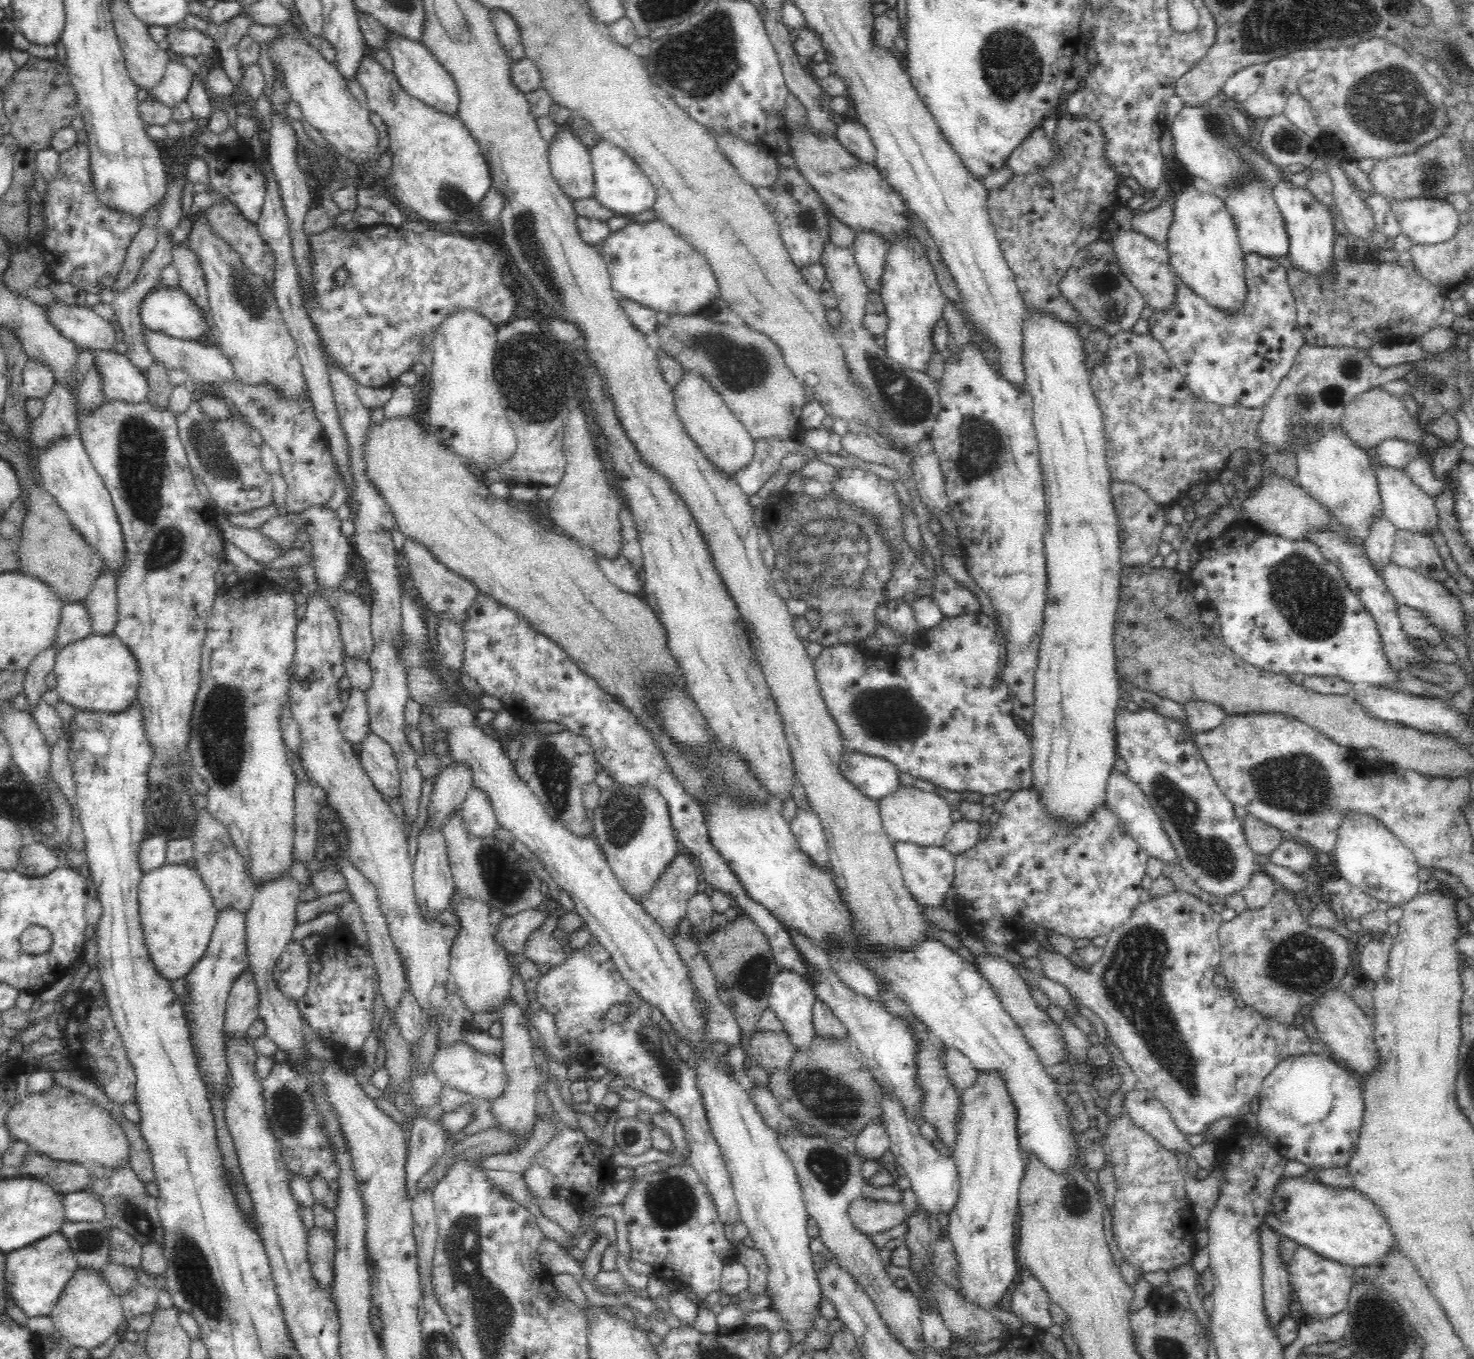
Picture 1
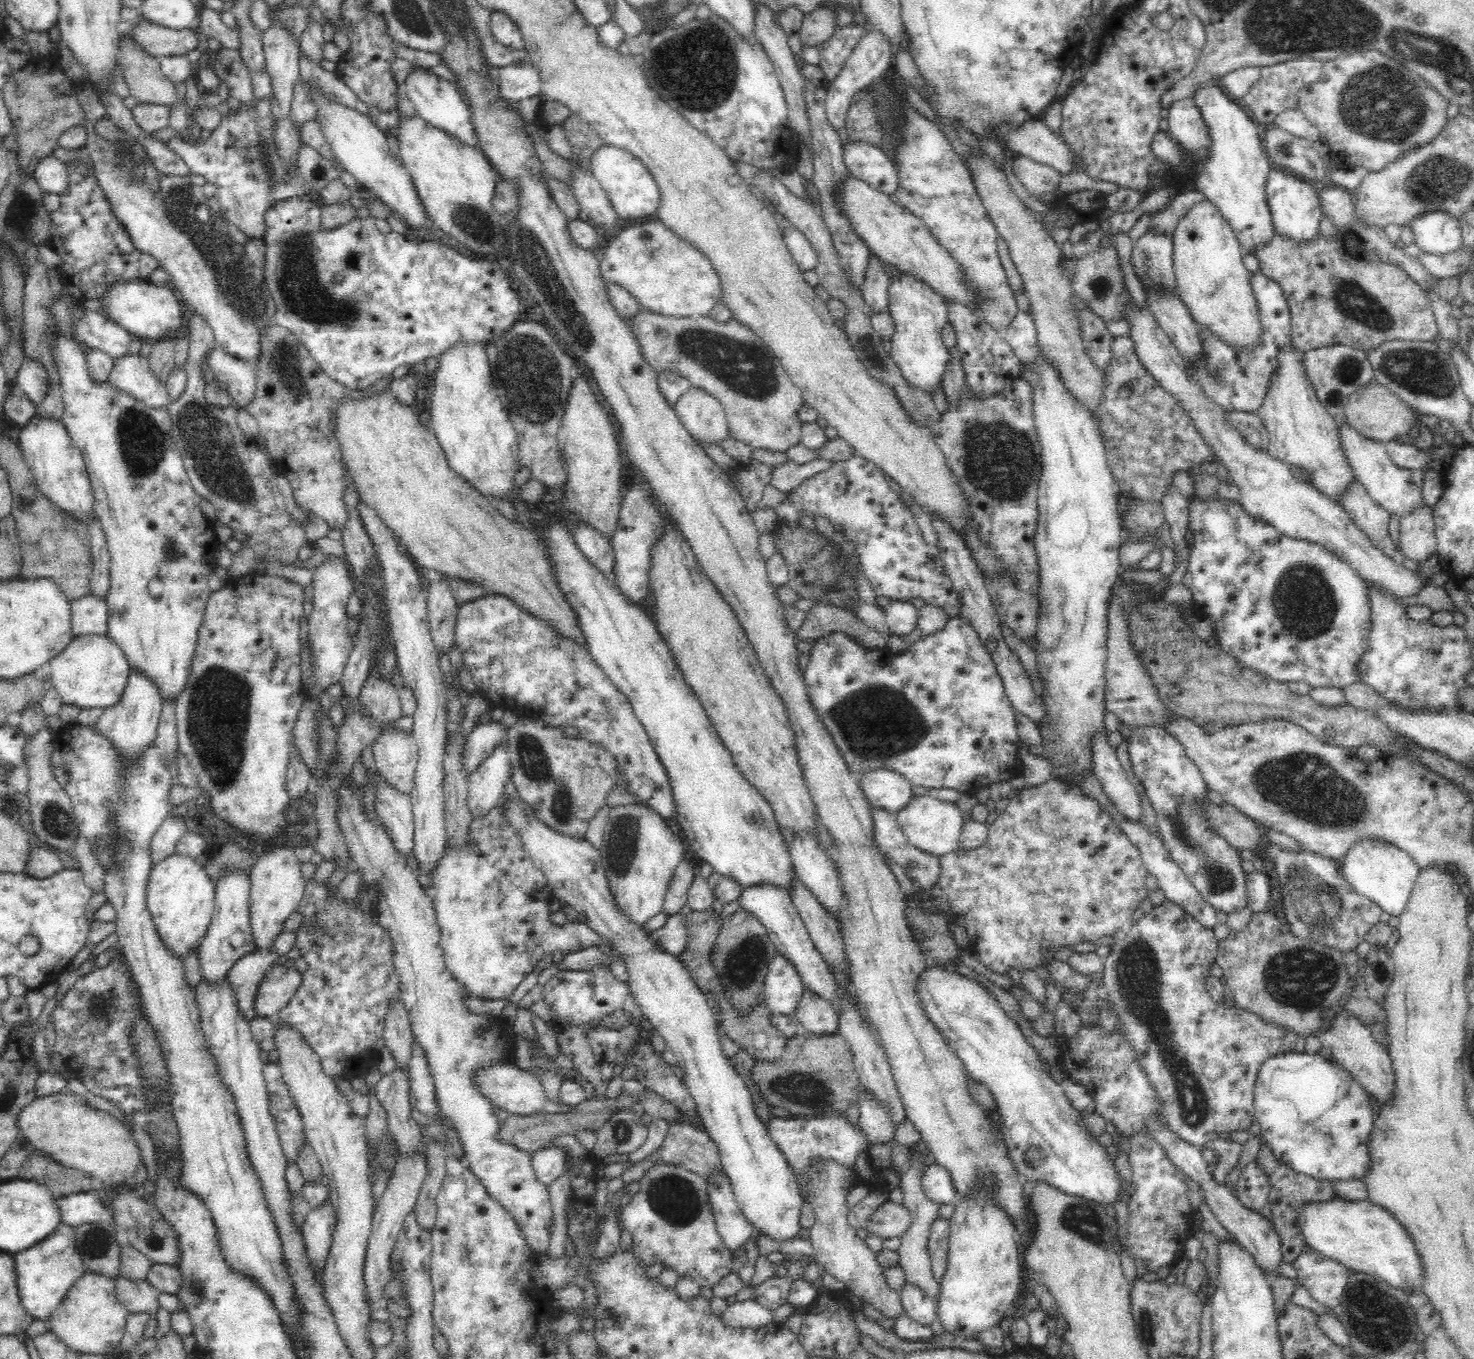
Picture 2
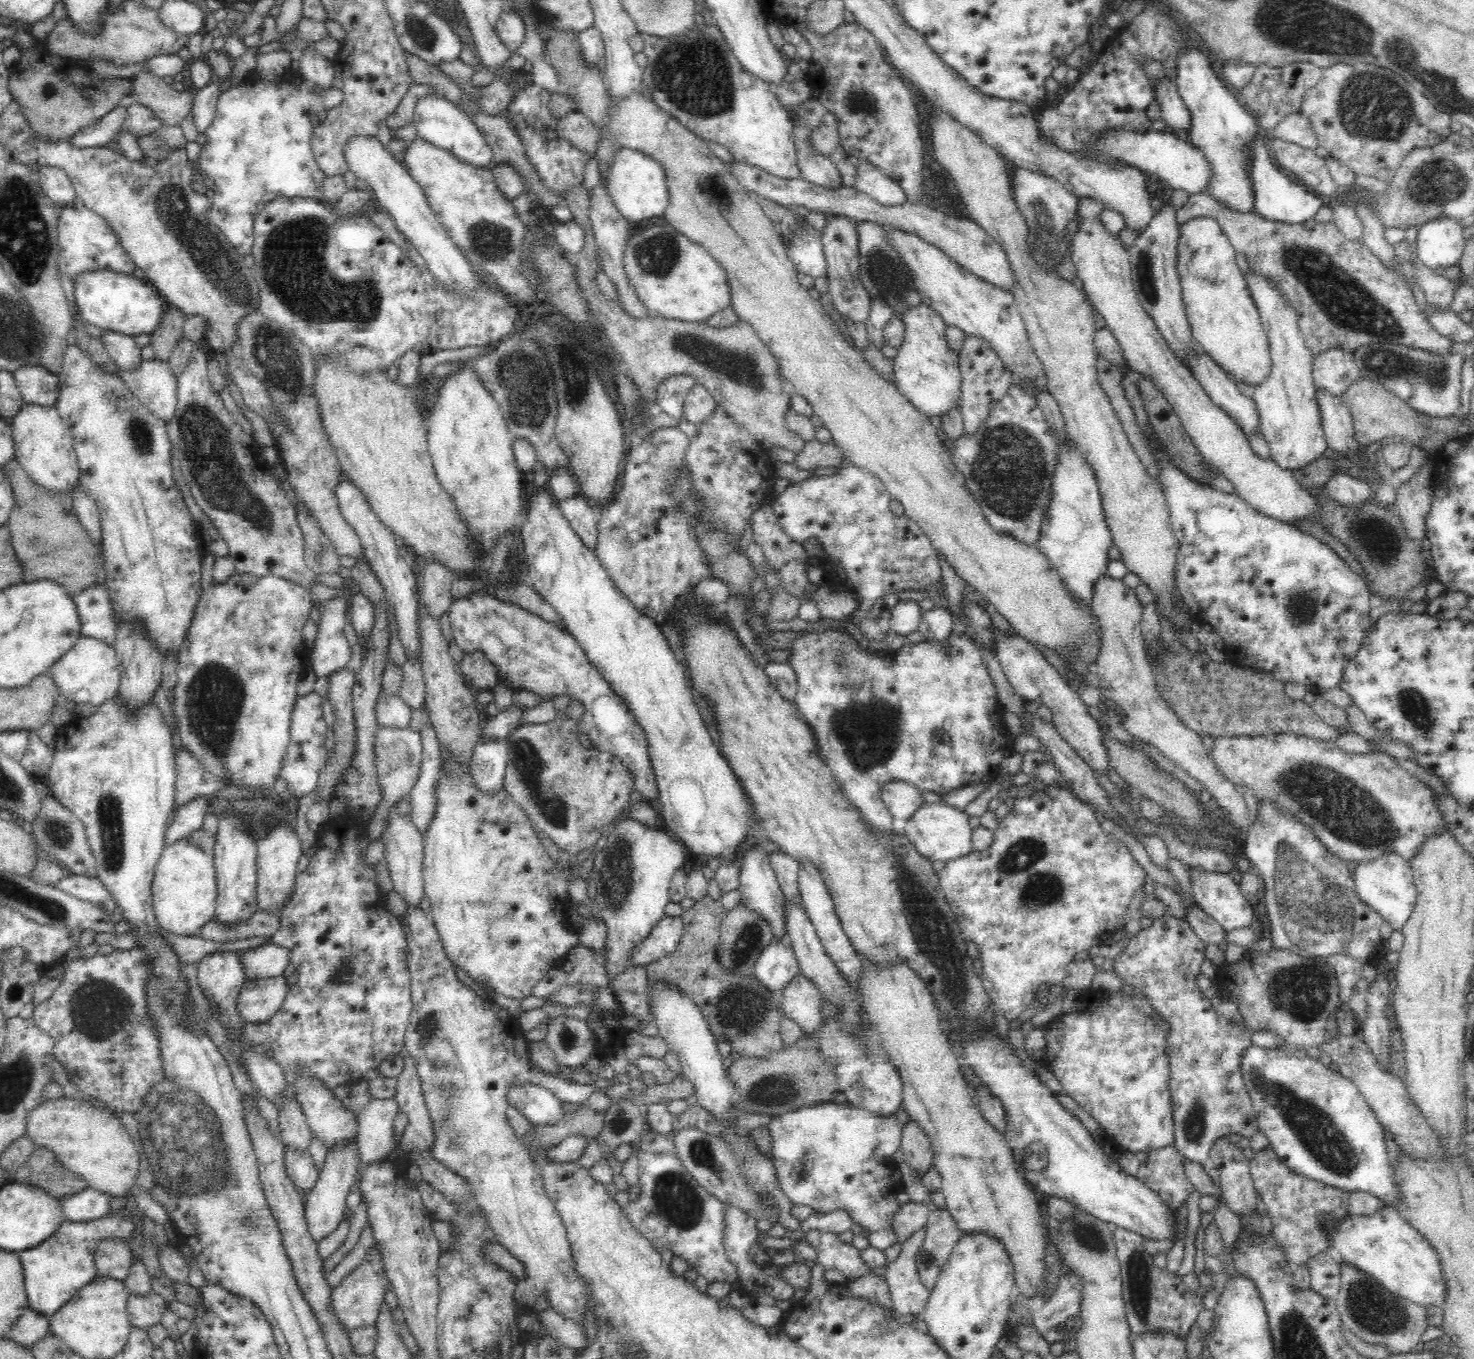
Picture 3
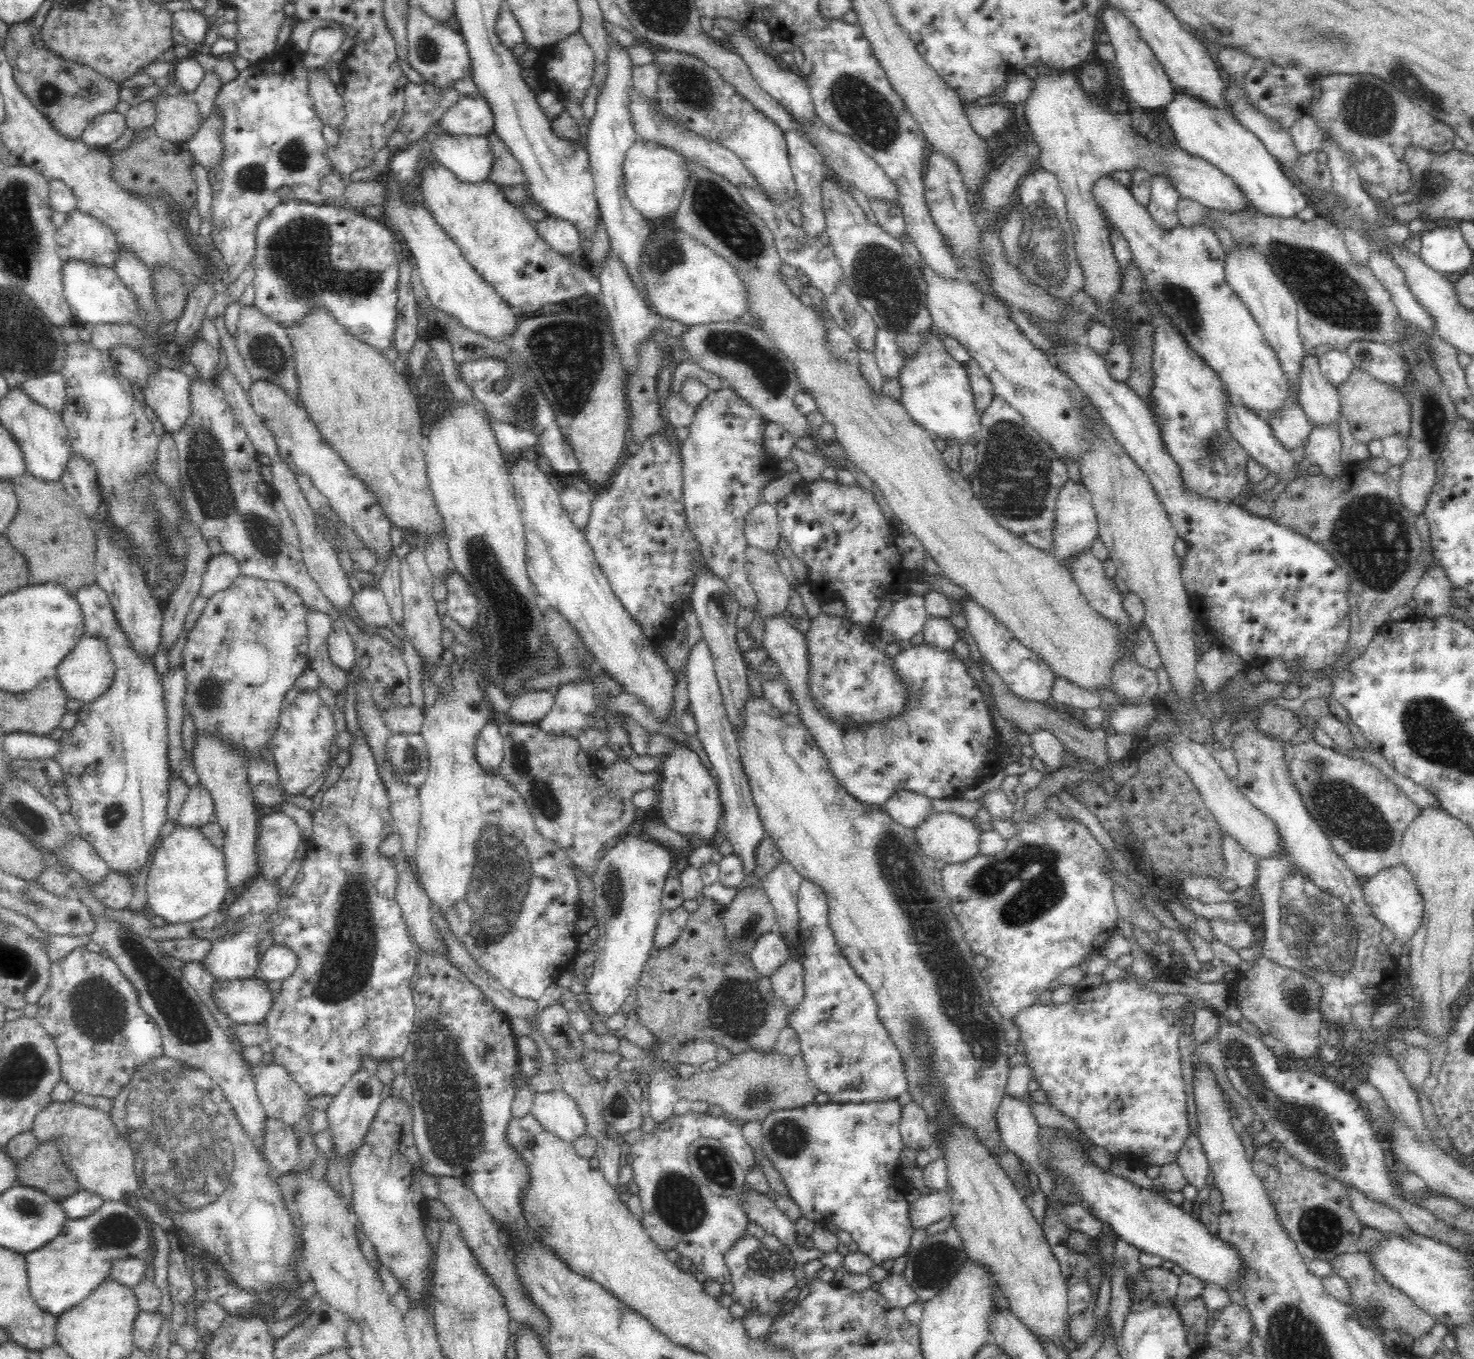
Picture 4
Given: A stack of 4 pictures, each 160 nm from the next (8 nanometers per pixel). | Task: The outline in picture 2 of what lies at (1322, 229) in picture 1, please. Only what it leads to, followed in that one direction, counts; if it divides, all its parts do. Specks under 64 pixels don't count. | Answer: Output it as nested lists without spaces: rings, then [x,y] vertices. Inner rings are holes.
[[[1271,165],[1266,176],[1265,193],[1275,232],[1289,236],[1294,240],[1307,240],[1318,234],[1318,222],[1324,215],[1318,186],[1288,172],[1278,171]]]

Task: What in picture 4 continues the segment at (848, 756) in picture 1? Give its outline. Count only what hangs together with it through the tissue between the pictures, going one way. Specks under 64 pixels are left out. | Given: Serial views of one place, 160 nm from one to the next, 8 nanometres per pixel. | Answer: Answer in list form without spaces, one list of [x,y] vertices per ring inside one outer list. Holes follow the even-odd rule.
[[[902,791],[892,796],[884,808],[898,824],[915,829],[933,814],[932,800],[916,792]]]

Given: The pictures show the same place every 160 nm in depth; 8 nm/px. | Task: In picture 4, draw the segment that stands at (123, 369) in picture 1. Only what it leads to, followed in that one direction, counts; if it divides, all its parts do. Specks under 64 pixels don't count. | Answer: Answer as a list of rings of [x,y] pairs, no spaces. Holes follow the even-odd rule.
[[[162,367],[147,380],[148,386],[143,389],[148,410],[155,412],[168,432],[175,433],[184,428],[192,412],[190,377],[183,371]]]

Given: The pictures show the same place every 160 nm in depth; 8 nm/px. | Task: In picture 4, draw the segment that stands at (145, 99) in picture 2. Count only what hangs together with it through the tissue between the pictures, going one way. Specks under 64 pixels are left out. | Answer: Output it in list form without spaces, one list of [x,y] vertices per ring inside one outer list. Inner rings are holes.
[[[187,94],[158,95],[153,124],[158,137],[169,143],[185,145],[198,132],[202,118],[199,106]]]

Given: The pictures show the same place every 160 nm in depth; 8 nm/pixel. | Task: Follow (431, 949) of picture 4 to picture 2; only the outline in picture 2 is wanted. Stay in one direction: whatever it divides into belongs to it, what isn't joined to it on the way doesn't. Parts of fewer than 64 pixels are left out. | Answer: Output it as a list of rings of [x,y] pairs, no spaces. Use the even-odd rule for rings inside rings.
[[[376,776],[376,815],[382,823],[386,835],[392,839],[394,851],[404,859],[407,868],[410,868],[411,860],[415,860],[413,851],[415,822],[413,807],[408,795],[397,792],[385,781]]]

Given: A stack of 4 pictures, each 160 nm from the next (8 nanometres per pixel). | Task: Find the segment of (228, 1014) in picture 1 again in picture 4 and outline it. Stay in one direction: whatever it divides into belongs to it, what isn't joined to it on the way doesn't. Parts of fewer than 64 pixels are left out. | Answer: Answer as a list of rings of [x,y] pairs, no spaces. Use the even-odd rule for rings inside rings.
[[[271,945],[264,954],[259,956],[259,963],[255,969],[255,978],[262,980],[283,981],[293,975],[298,966],[298,957],[286,946]]]

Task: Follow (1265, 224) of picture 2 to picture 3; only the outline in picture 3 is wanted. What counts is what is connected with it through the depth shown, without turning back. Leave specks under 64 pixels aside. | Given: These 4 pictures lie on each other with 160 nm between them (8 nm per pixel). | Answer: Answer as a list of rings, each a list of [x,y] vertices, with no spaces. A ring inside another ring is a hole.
[[[1186,40],[1174,60],[1174,82],[1190,111],[1190,140],[1206,155],[1206,160],[1210,163],[1212,176],[1207,188],[1209,194],[1234,210],[1252,212],[1254,193],[1250,187],[1248,146],[1261,129],[1255,116],[1240,105],[1234,92],[1229,91],[1228,85],[1216,75],[1210,64],[1208,57]]]

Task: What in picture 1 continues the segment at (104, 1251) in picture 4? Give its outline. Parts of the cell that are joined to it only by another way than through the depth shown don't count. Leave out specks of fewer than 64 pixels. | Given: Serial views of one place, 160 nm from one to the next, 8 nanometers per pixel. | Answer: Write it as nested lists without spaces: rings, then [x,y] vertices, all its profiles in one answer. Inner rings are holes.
[[[60,1231],[46,1236],[30,1246],[6,1253],[6,1278],[12,1301],[24,1310],[29,1318],[49,1316],[70,1282],[79,1265],[66,1237]]]

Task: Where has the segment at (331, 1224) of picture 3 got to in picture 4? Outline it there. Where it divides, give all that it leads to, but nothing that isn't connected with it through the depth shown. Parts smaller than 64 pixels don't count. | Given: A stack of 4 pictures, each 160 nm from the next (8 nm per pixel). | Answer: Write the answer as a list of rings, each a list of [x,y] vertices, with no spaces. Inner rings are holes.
[[[361,1066],[350,1077],[350,1080],[333,1095],[333,1101],[327,1108],[327,1120],[332,1131],[336,1154],[342,1156],[342,1160],[348,1160],[348,1156],[354,1150],[358,1150],[358,1144],[362,1144],[362,1138],[366,1136],[372,1118],[383,1100],[382,1087],[383,1082],[378,1078],[376,1071],[368,1071]]]

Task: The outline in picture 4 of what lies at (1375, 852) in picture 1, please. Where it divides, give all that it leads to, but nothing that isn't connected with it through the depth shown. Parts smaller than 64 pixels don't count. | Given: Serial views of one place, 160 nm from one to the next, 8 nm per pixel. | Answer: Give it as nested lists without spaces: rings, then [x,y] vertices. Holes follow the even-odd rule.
[[[1398,865],[1378,872],[1376,876],[1362,879],[1361,883],[1364,898],[1372,908],[1373,915],[1393,933],[1394,940],[1389,945],[1389,951],[1395,958],[1399,958],[1402,946],[1409,942],[1423,921],[1424,901],[1413,877],[1404,866]]]

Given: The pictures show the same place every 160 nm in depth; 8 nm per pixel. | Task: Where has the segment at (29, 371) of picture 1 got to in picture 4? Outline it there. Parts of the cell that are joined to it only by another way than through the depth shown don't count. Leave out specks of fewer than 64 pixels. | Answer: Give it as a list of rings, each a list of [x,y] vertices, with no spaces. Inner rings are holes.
[[[50,373],[25,381],[18,385],[22,392],[50,412],[61,416],[67,401],[67,385],[62,373]]]

